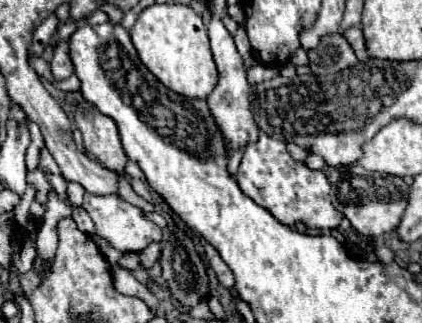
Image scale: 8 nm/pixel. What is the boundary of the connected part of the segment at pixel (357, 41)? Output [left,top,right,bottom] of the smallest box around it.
[345,26,369,60]

